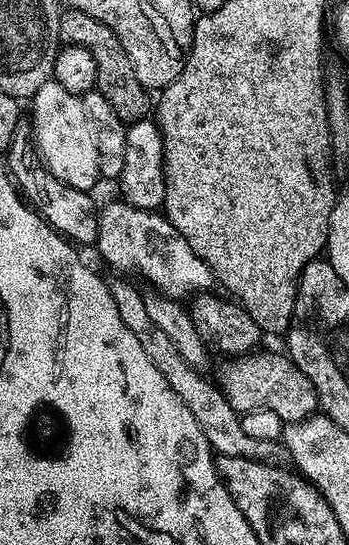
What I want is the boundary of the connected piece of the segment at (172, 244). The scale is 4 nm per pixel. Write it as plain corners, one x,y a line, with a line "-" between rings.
116,200
100,207
97,219
99,232
95,250
113,272
134,270
142,274
150,282
156,293
164,294
166,298
185,300
202,292
214,289
215,279
211,268
183,240
183,236
169,223
164,213
156,210
136,210
130,202

